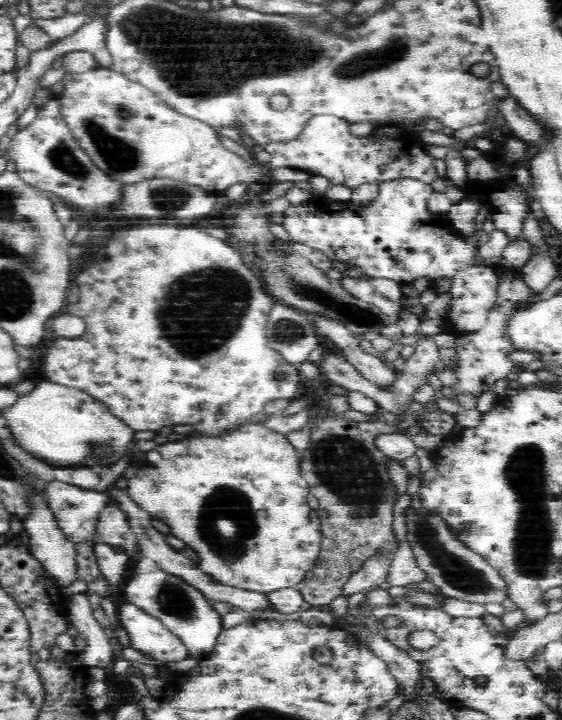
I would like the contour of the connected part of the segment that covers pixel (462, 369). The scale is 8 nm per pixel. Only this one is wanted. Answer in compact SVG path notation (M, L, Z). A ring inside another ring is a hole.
M504 273L501 278L495 304L487 311L485 325L477 331L455 336L454 349L456 350L456 366L445 366L452 368L456 374L456 383L452 386L443 386L440 390L448 389L444 397L456 402L462 395L470 395L477 400L488 390L494 390L494 384L514 370L514 362L510 360L510 354L516 352L513 338L509 333L509 320L520 309L528 306L530 300L536 301L540 294L530 288L524 279L516 273Z

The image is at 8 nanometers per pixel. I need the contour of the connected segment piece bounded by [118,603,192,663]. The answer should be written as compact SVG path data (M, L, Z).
M133 604L118 609L119 627L127 631L133 648L158 662L179 662L192 657L189 648L165 625Z

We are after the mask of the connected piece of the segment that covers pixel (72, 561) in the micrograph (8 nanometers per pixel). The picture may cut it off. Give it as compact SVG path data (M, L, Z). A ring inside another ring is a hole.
M38 503L32 514L23 522L23 526L28 534L30 553L44 565L53 584L56 584L59 591L70 588L76 580L79 580L77 545L66 538L51 509L44 503Z

